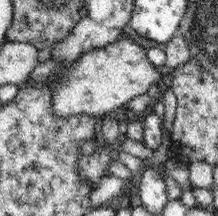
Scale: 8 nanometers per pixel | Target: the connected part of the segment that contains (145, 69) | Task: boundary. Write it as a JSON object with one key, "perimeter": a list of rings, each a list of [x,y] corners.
{"perimeter":[[[125,37],[106,47],[83,51],[73,61],[62,63],[54,58],[43,59],[17,87],[20,90],[29,84],[39,88],[47,86],[51,92],[51,110],[55,118],[72,115],[100,118],[104,114],[115,113],[134,97],[147,94],[151,85],[160,85],[168,79],[168,72],[165,68],[153,66],[147,58],[147,50]]]}

